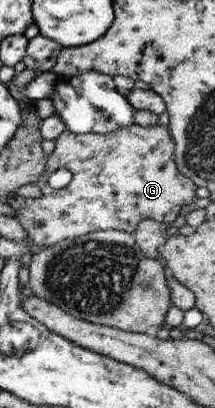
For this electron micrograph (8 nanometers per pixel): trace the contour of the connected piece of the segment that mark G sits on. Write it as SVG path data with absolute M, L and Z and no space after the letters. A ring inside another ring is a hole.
M132 123L104 134L73 134L65 129L53 140L55 141L54 148L47 154L44 173L35 183L39 187L40 198L27 198L23 206L16 209L16 219L35 249L94 231L112 229L130 234L135 230L138 221L144 218L170 224L176 219L182 207L198 199L194 195L196 186L178 171L173 158L175 145L166 126L156 124L142 127ZM60 167L70 171L71 179L65 187L51 189L46 184L46 179L52 171Z

